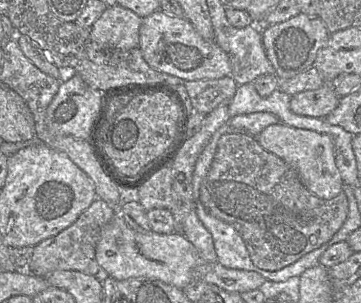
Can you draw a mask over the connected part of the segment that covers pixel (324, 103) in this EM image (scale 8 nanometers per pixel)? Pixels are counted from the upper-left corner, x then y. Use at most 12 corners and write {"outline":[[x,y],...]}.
{"outline":[[331,85],[291,96],[296,115],[325,118],[339,100]]}

